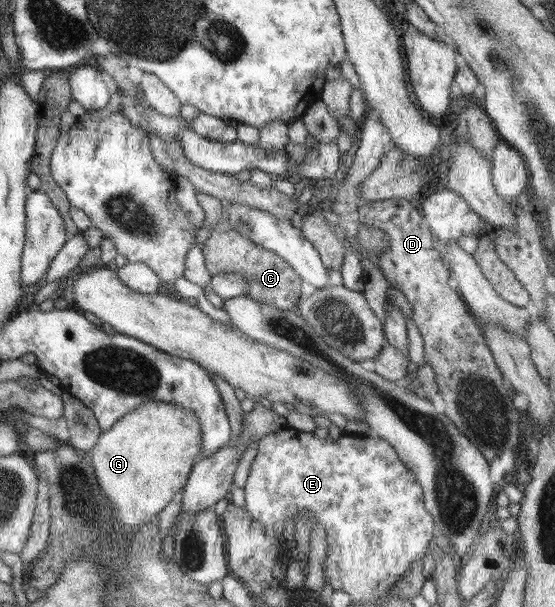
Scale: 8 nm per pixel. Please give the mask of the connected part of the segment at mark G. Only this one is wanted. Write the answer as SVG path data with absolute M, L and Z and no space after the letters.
M145 401L135 408L135 411L126 415L126 417L121 417L114 426L106 431L102 431L99 435L97 444L87 453L89 461L94 467L96 477L98 478L99 486L102 488L104 495L108 498L108 501L111 502L111 506L115 508L115 518L117 522L123 522L123 526L119 526L119 532L133 532L133 530L141 530L142 524L147 523L157 523L158 518L157 514L171 502L171 498L181 492L186 486L187 476L193 472L193 464L198 462L203 457L203 430L202 424L200 423L200 418L195 416L193 412L187 412L175 404L167 404L165 401Z

